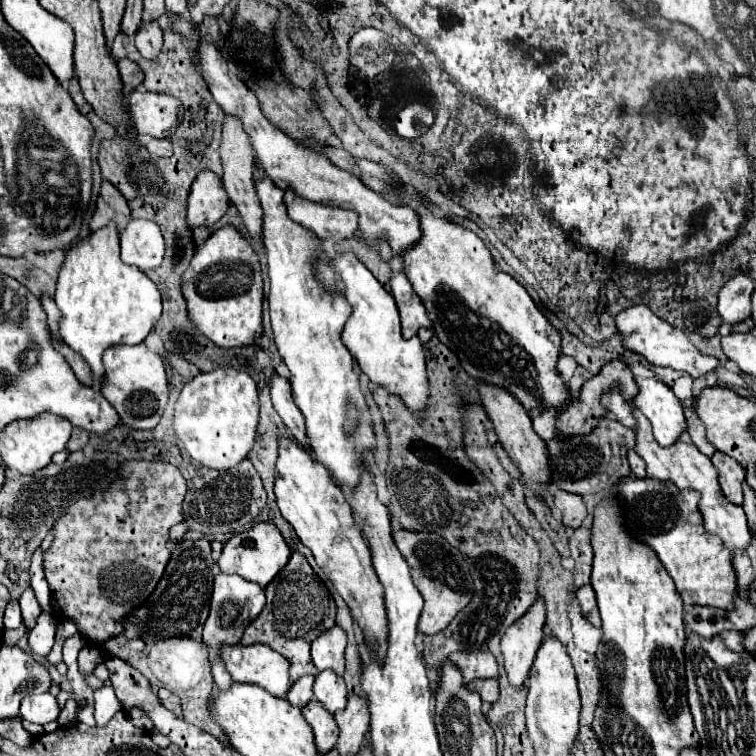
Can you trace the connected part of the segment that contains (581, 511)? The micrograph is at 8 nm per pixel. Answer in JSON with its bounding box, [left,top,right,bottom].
[553,489,587,527]

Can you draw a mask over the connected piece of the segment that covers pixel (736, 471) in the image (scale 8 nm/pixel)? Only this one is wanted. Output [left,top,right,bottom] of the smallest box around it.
[711,451,745,505]

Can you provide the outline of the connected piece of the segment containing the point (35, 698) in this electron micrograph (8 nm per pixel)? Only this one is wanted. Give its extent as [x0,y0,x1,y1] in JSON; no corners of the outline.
[19,693,59,723]

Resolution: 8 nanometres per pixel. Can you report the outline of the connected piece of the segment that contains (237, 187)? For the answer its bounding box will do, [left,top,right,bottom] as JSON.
[219,115,263,241]

